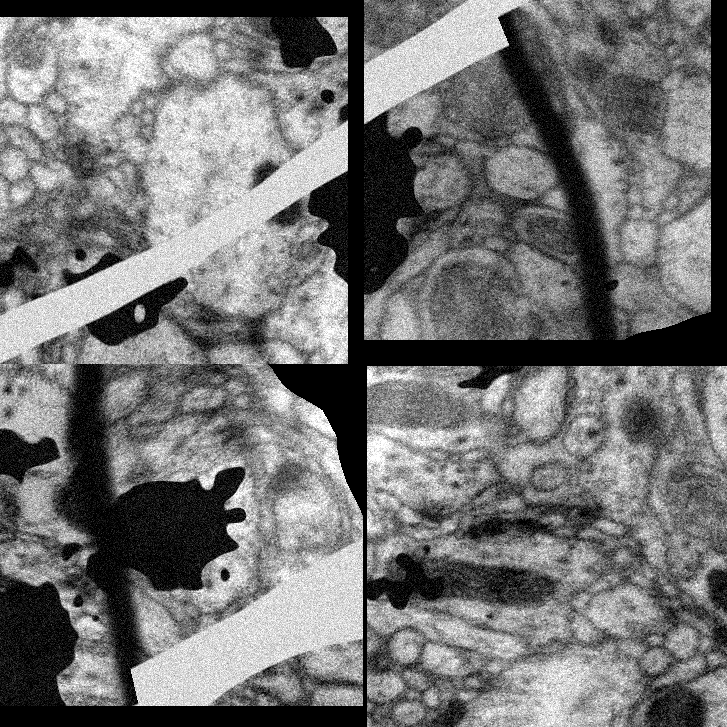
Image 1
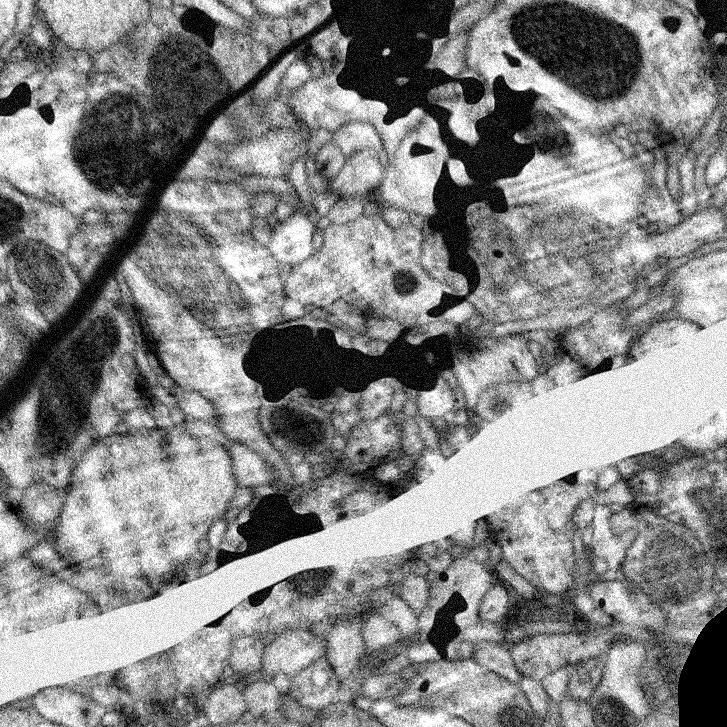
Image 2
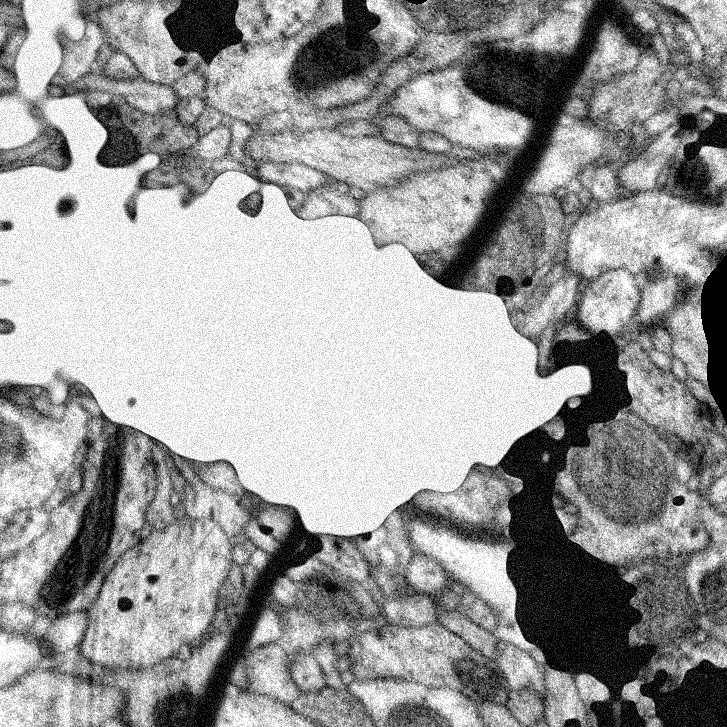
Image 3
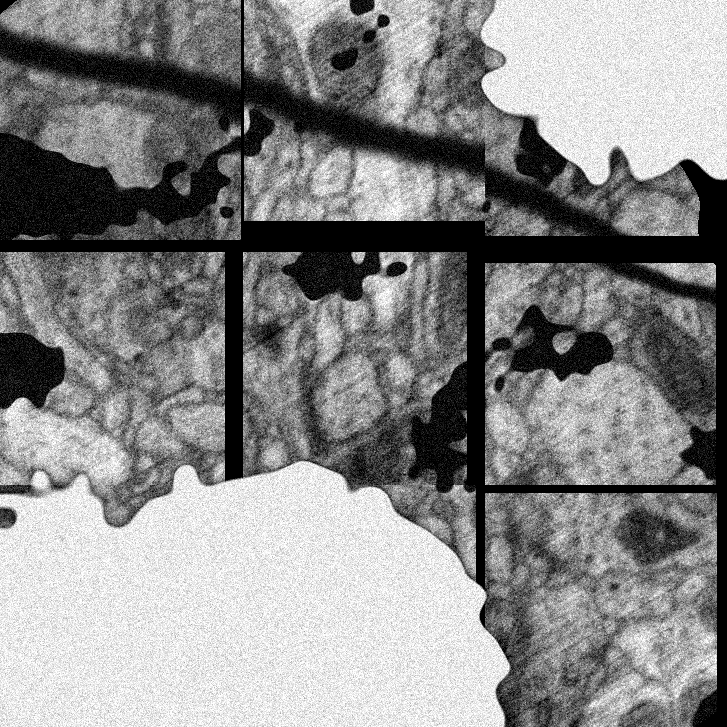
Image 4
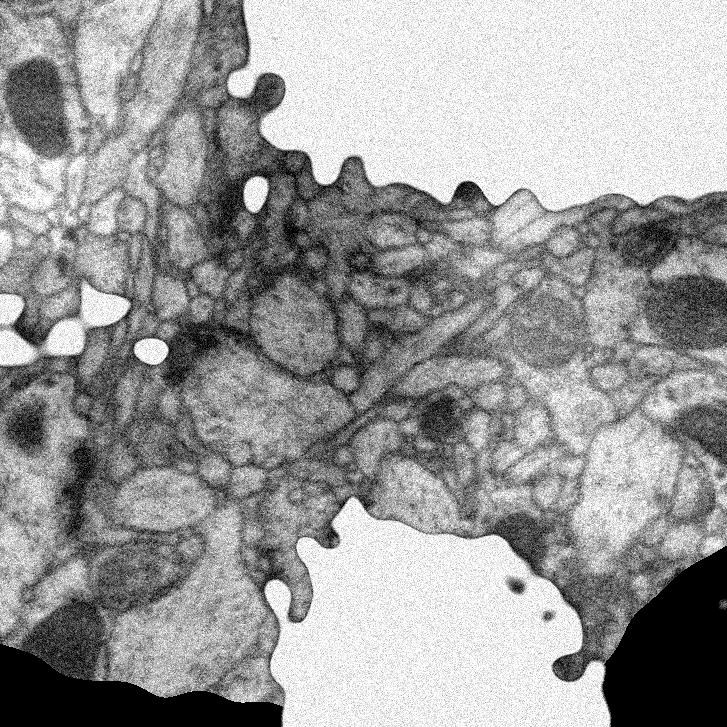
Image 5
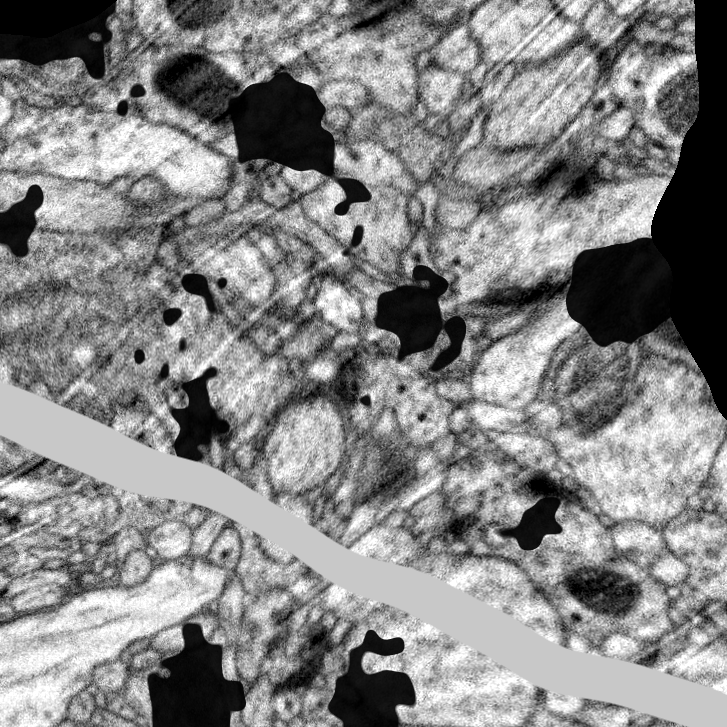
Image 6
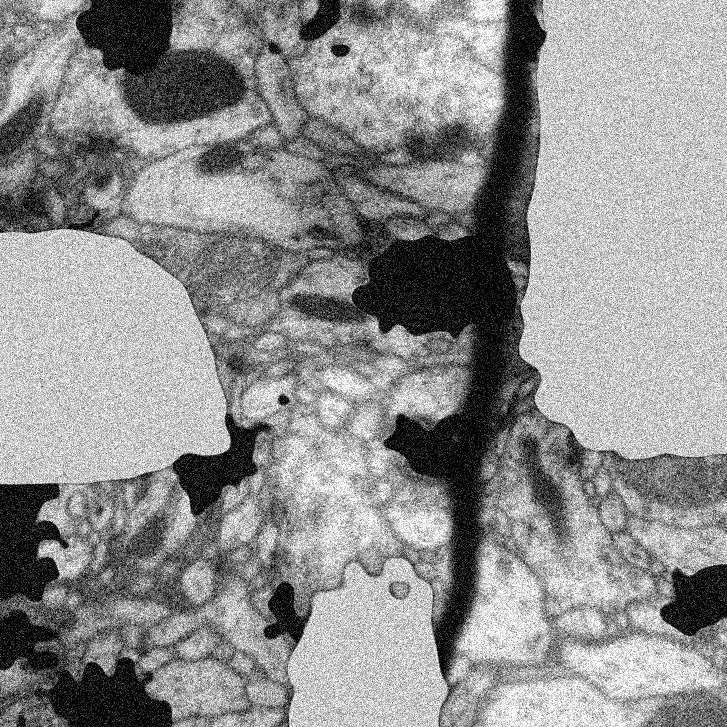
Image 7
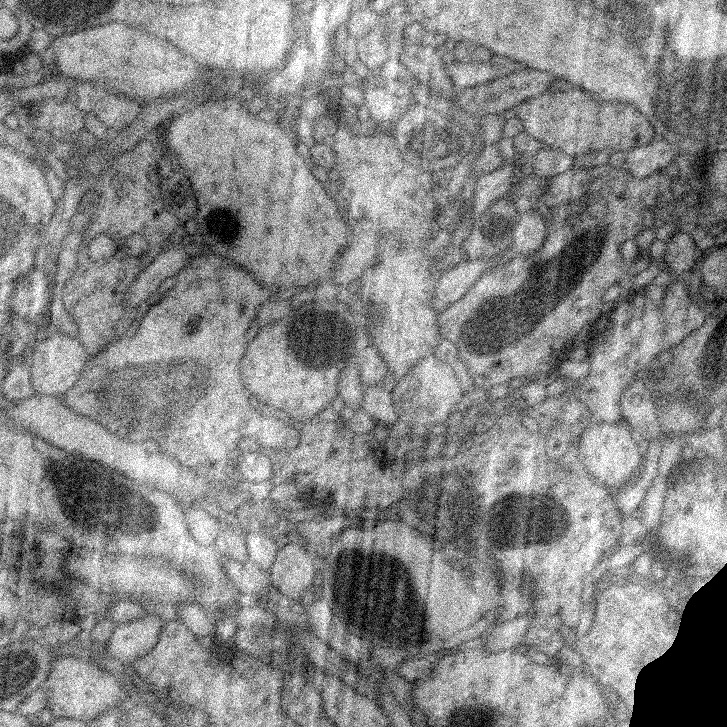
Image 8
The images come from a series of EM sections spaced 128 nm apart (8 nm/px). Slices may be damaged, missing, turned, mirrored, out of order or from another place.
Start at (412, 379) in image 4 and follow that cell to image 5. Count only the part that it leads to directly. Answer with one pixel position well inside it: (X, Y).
(353, 324)

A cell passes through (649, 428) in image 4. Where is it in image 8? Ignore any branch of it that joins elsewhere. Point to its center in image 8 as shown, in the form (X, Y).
(260, 206)

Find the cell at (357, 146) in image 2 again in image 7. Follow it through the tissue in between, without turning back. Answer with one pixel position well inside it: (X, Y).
(372, 202)

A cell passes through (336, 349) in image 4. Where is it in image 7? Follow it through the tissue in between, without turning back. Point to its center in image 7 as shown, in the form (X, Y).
(240, 526)

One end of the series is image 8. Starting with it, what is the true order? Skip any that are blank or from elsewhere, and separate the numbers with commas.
8, 1, 7, 2, 3, 5, 6, 4

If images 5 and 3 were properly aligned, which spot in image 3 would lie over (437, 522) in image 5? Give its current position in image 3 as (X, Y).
(173, 625)

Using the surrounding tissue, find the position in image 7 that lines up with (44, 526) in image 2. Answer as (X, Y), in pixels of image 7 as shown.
(583, 651)

